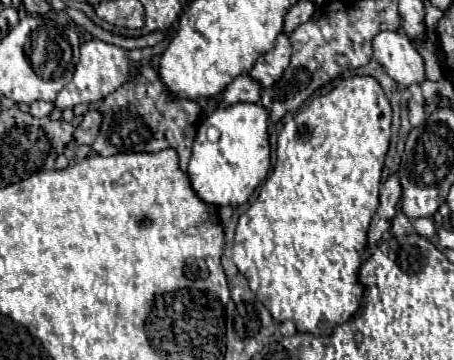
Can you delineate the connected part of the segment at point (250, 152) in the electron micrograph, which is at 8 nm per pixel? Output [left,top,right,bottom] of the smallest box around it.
[187,104,269,206]

